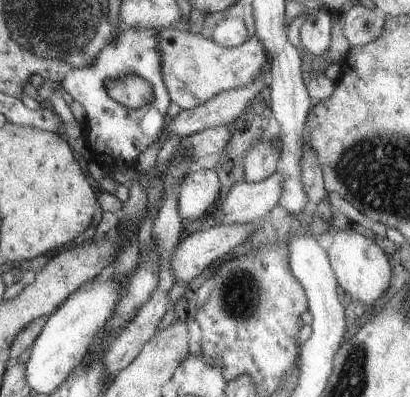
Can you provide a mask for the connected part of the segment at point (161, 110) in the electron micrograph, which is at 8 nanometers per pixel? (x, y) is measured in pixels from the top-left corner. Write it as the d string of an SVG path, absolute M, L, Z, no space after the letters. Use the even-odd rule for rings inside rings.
M131 28L121 31L105 45L95 61L83 69L74 69L70 75L61 81L67 93L85 109L83 121L86 135L89 139L92 158L99 161L111 172L123 168L134 168L138 157L153 142L164 138L165 117L167 107L171 105L170 93L165 87L163 73L161 73L161 56L159 55L159 41L157 35L161 29ZM126 75L139 75L153 85L153 101L139 109L129 109L117 101L113 101L106 91L108 78L122 78Z

